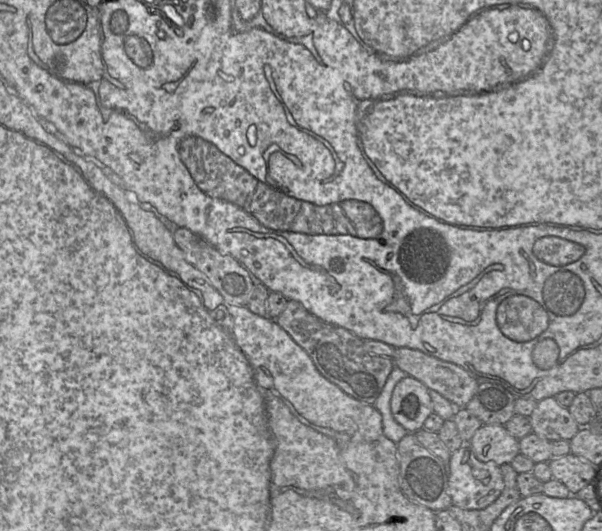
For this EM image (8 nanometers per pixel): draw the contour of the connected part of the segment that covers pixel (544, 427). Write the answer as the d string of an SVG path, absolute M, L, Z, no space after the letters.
M554 397L538 402L530 416L532 433L550 442L570 441L580 430L569 409L561 406Z

